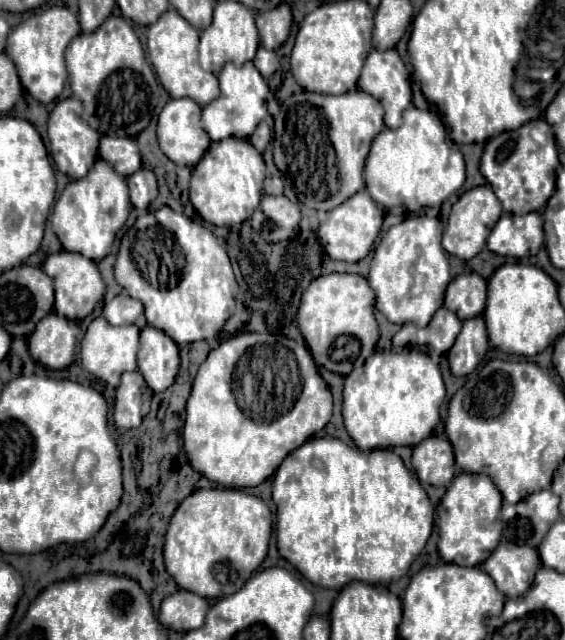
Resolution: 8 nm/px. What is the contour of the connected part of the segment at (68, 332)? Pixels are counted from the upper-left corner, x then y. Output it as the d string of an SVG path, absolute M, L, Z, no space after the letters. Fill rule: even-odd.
M55 312L47 314L43 322L29 336L29 352L35 362L51 370L63 370L71 366L77 344L77 324L67 318L59 318Z

